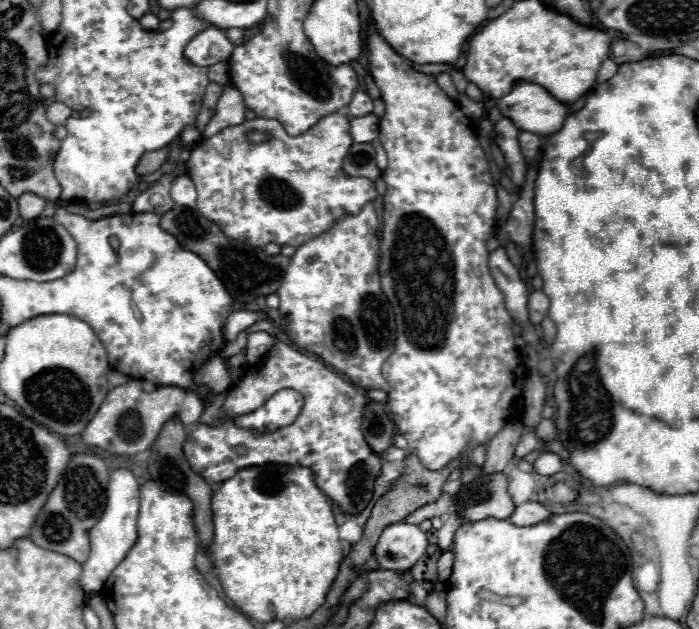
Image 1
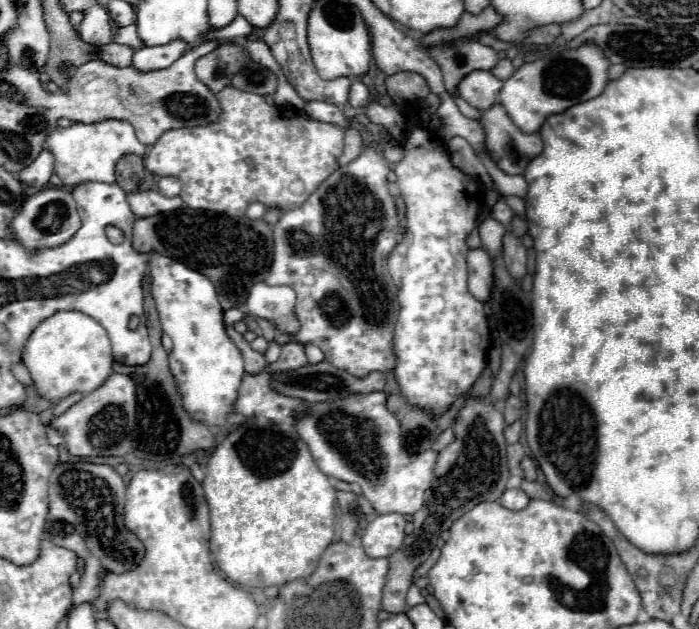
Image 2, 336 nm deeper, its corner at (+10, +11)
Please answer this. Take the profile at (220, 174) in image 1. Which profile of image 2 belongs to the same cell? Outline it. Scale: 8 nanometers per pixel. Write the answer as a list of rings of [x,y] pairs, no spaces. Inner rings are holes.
[[[225,87],[217,93],[223,115],[217,123],[207,127],[183,127],[167,131],[155,145],[149,147],[143,157],[149,173],[159,177],[177,177],[183,183],[181,199],[191,209],[203,209],[213,213],[229,213],[229,217],[243,217],[249,203],[259,201],[267,207],[279,207],[281,211],[299,207],[339,165],[337,157],[343,149],[345,131],[337,125],[313,121],[301,111],[281,109],[269,105],[265,97],[235,87]]]

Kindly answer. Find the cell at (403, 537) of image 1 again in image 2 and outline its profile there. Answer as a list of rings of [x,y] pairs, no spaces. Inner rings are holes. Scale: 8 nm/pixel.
[[[399,513],[377,515],[365,529],[361,543],[369,557],[393,555],[405,539],[405,517]]]

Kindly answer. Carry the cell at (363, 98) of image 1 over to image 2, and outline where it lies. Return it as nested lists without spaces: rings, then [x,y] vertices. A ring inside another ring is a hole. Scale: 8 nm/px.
[[[361,81],[351,83],[349,91],[349,105],[351,107],[365,107],[369,103],[369,89]]]

